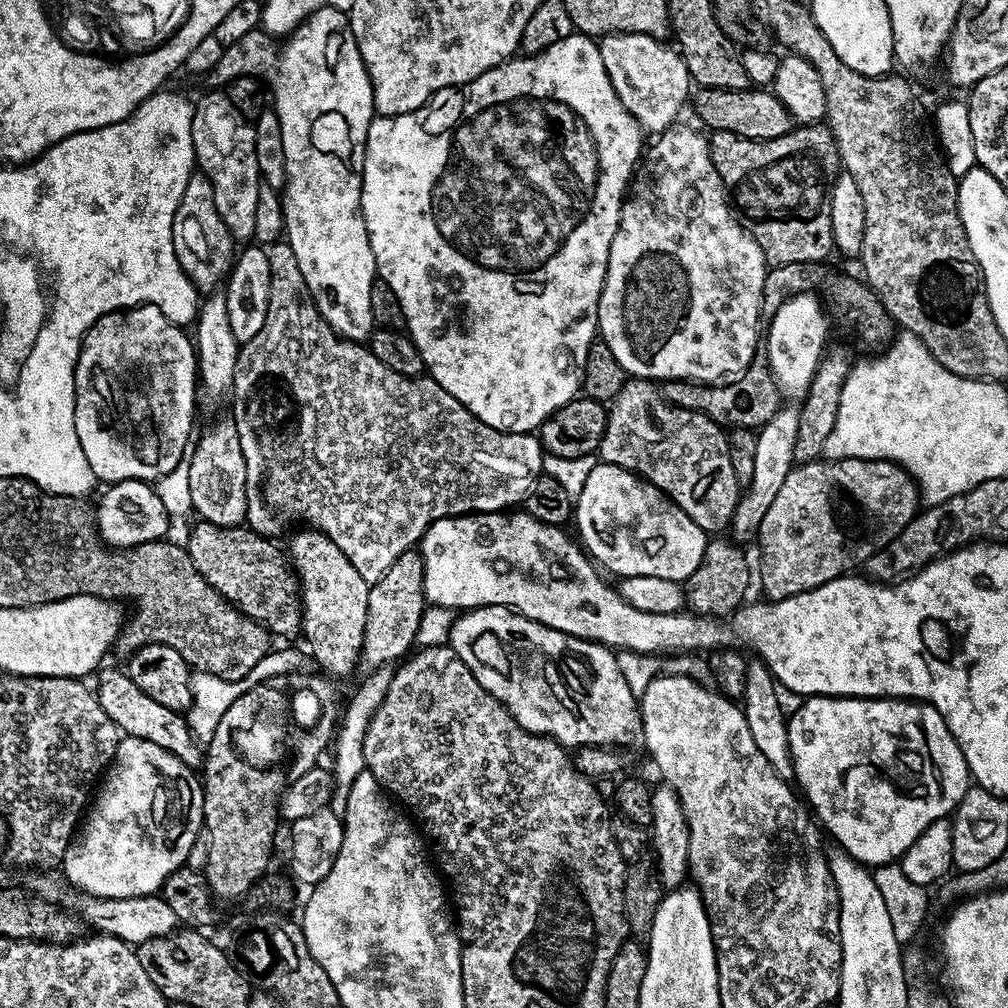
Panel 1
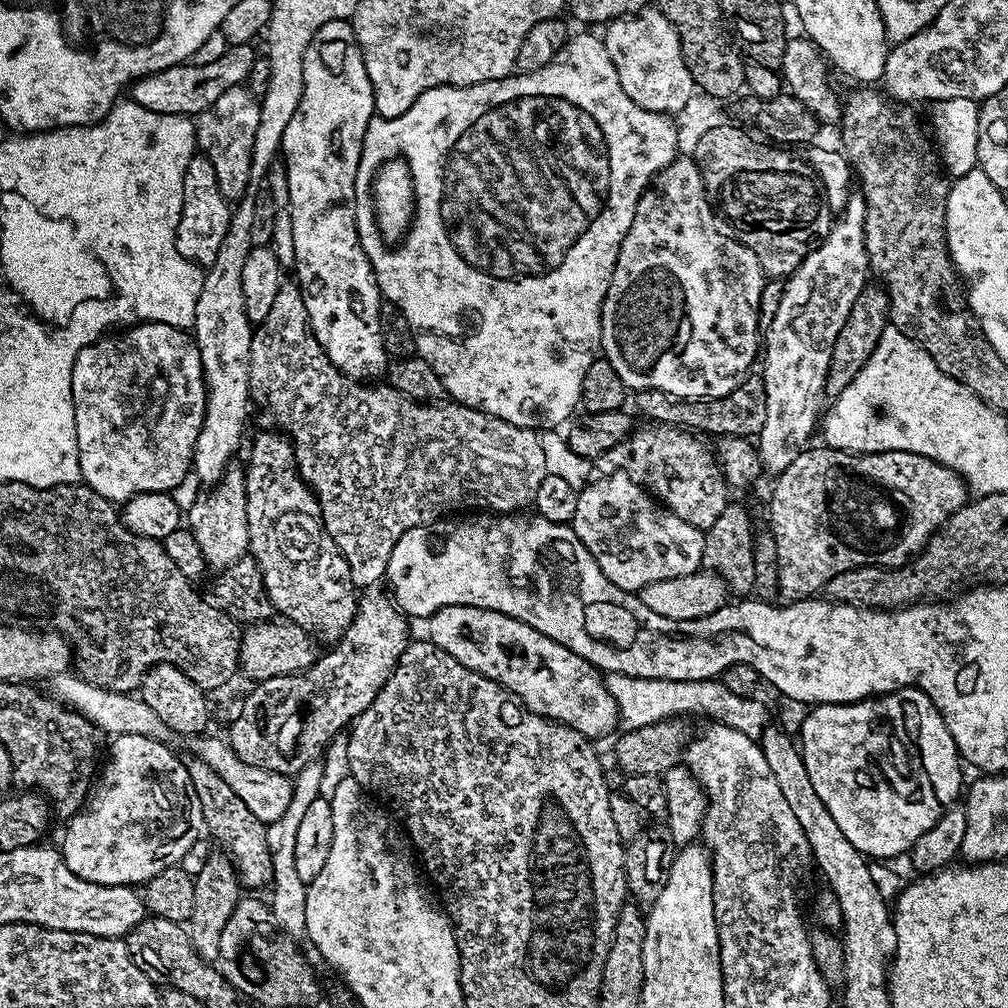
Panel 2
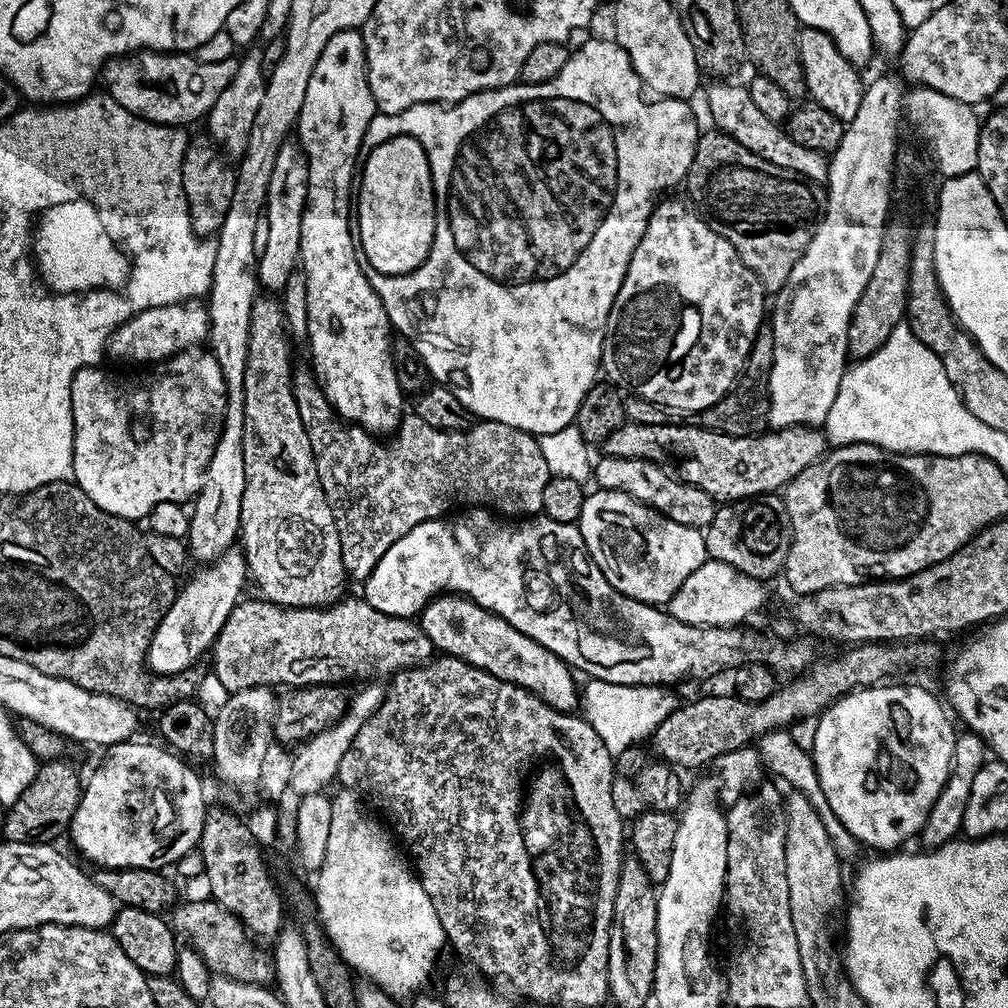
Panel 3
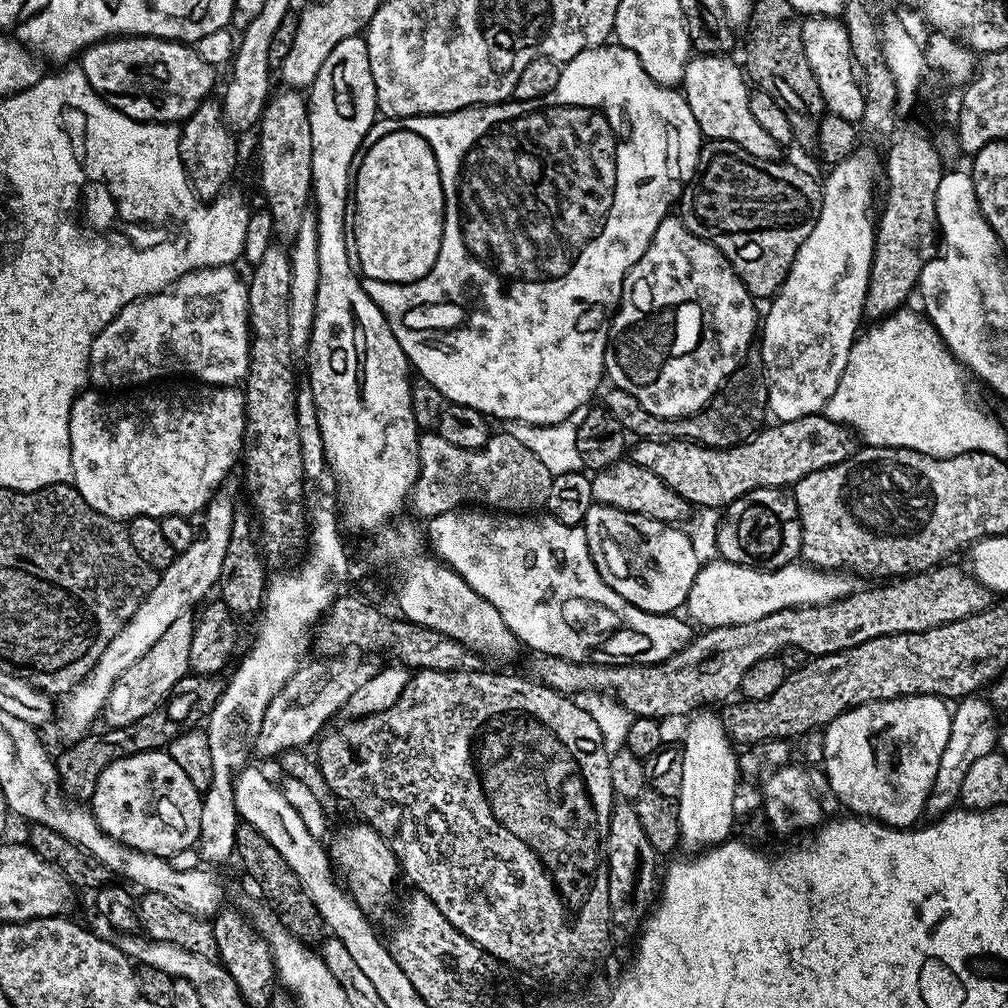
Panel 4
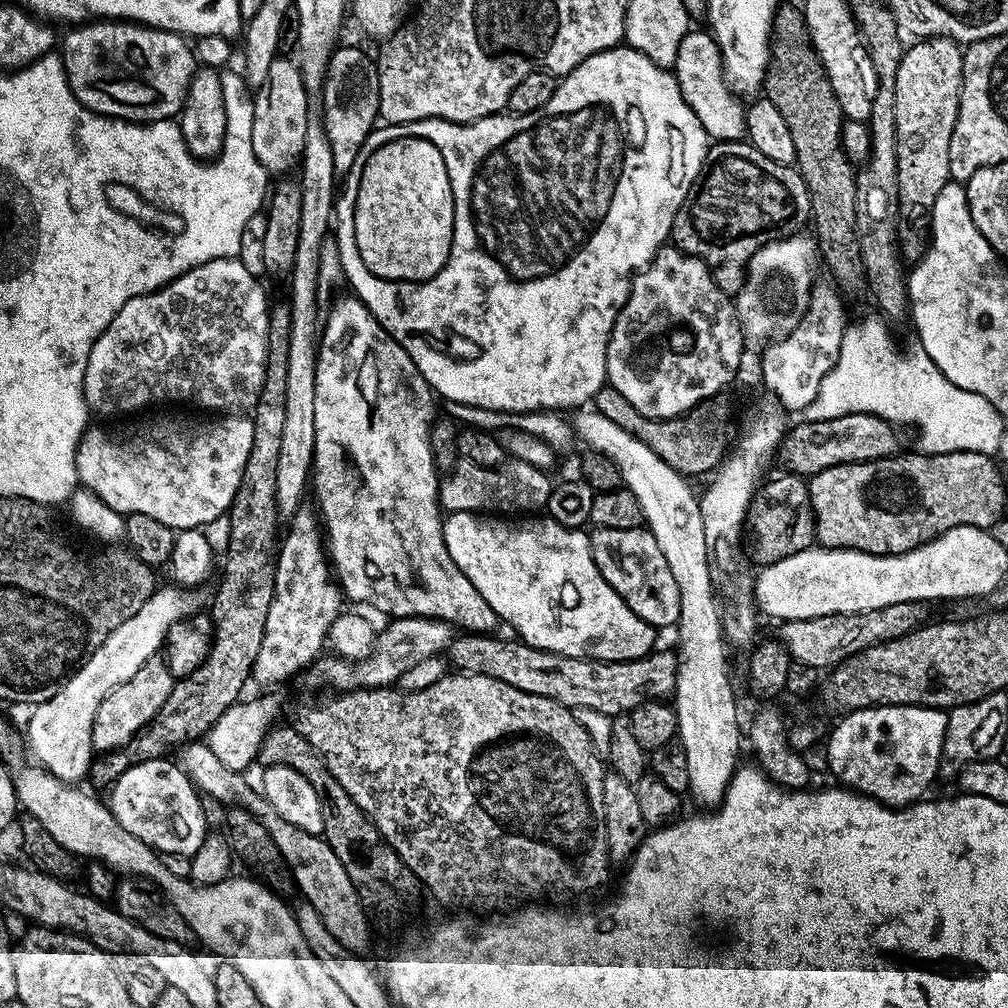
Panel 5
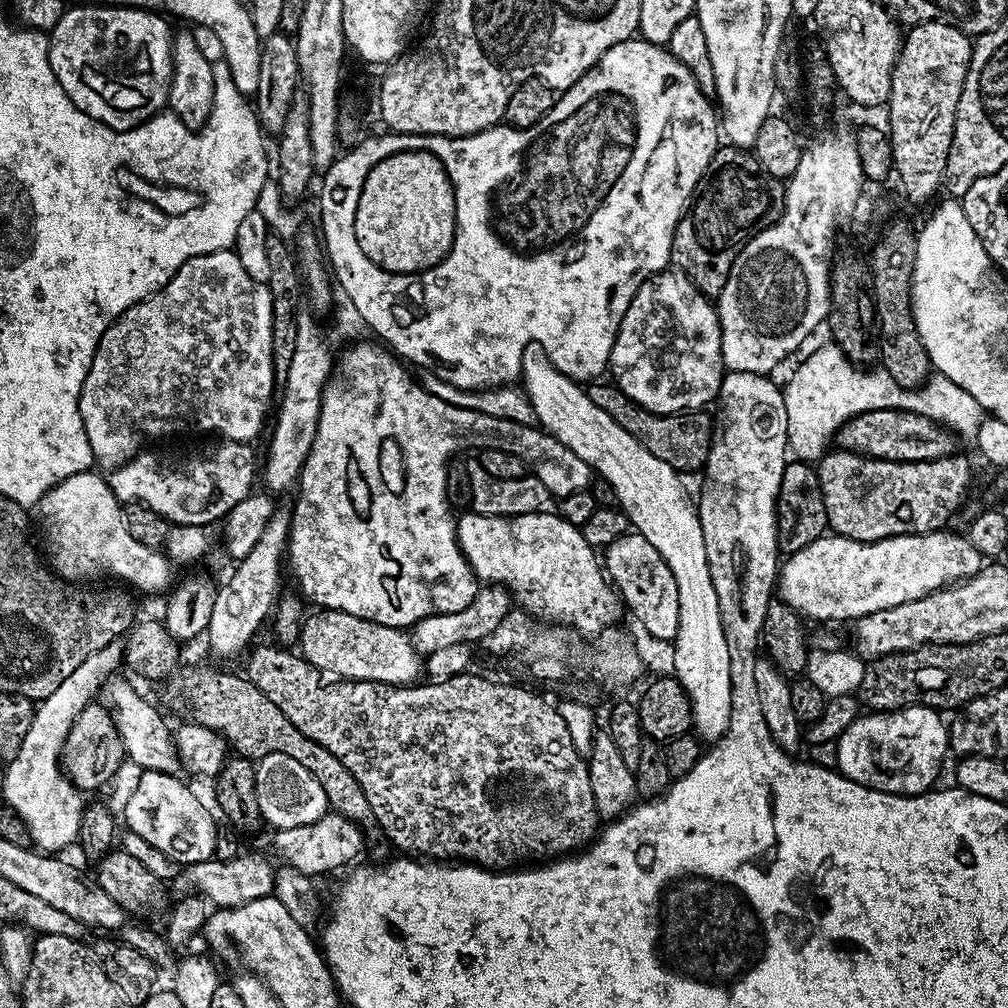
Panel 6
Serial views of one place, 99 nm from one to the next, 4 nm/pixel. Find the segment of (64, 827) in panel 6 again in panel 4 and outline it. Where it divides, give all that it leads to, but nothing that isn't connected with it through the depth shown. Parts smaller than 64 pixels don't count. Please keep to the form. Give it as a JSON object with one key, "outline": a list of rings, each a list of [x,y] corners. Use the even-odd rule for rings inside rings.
{"outline":[[[221,490],[212,497],[212,501],[202,513],[204,529],[201,527],[198,538],[184,552],[179,553],[159,573],[154,590],[138,606],[138,610],[126,623],[124,629],[117,634],[106,646],[98,662],[92,667],[92,672],[81,684],[72,689],[63,697],[64,703],[64,732],[69,741],[75,742],[89,731],[88,728],[97,719],[101,719],[108,696],[112,687],[123,676],[123,672],[134,666],[162,634],[169,629],[170,624],[179,616],[191,613],[191,608],[207,594],[215,589],[220,582],[222,574],[222,561],[226,559],[226,550],[230,546],[230,532],[232,523],[238,511],[237,505],[232,505],[232,496],[227,490]]]}

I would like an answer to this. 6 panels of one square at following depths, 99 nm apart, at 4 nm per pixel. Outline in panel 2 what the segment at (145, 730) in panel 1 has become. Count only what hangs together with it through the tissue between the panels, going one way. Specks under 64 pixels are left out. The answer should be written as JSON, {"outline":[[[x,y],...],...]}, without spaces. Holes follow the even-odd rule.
{"outline":[[[192,758],[187,761],[187,766],[194,786],[194,794],[198,794],[198,802],[202,802],[202,818],[207,835],[221,844],[217,845],[236,865],[241,885],[247,889],[271,885],[273,870],[268,848],[267,825],[258,820],[252,811],[243,805],[242,799],[226,786],[226,782],[205,761]]]}

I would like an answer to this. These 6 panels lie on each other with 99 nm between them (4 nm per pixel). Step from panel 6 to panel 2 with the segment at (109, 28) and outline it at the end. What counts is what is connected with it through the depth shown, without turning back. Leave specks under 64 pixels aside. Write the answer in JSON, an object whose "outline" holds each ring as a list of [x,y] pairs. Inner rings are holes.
{"outline":[[[233,44],[215,62],[207,66],[198,66],[191,62],[175,64],[161,72],[143,76],[131,85],[130,98],[138,106],[146,106],[146,110],[154,110],[158,114],[174,114],[195,118],[214,106],[214,101],[222,98],[226,90],[241,87],[247,81],[253,63],[258,59],[252,44]]]}

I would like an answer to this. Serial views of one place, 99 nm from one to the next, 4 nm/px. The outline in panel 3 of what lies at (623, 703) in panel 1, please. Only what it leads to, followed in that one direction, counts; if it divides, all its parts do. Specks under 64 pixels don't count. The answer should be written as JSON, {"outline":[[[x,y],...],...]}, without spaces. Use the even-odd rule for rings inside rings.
{"outline":[[[441,594],[424,607],[418,617],[420,629],[430,638],[433,649],[445,656],[456,656],[505,680],[533,692],[542,702],[559,712],[572,712],[578,704],[577,677],[573,669],[558,659],[546,646],[534,642],[526,634],[514,630],[510,622],[490,610],[478,606],[473,600],[459,594]]]}

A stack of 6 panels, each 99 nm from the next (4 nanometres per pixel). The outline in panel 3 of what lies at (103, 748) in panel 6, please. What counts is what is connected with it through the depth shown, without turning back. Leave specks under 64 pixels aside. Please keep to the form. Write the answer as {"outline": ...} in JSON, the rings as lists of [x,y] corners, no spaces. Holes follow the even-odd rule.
{"outline":[[[236,546],[213,561],[206,570],[196,573],[177,591],[174,602],[164,612],[159,625],[151,638],[145,660],[148,670],[153,675],[181,675],[203,653],[211,649],[217,634],[225,625],[230,611],[239,603],[243,595],[242,588],[248,582],[248,569],[243,551]]]}

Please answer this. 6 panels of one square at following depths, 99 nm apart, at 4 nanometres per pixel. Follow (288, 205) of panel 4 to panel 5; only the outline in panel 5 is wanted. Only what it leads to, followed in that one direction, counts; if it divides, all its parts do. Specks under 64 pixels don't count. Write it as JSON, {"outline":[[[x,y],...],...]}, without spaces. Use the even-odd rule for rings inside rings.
{"outline":[[[277,55],[276,60],[270,62],[270,70],[266,70],[266,78],[260,88],[255,89],[252,105],[254,106],[254,126],[250,126],[250,143],[254,145],[254,154],[258,162],[268,171],[269,177],[280,178],[297,167],[303,158],[303,147],[306,141],[307,116],[310,111],[310,96],[306,93],[300,65],[295,59],[287,55]]]}

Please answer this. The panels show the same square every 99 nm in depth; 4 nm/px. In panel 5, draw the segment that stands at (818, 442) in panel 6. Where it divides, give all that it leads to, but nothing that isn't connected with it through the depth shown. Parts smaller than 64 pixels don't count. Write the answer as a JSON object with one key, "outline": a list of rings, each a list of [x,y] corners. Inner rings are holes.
{"outline":[[[879,315],[844,329],[836,365],[822,378],[818,394],[806,410],[808,420],[829,420],[851,412],[880,416],[894,426],[909,424],[920,435],[919,451],[924,454],[947,452],[999,453],[1005,417],[982,394],[954,386],[934,366],[930,354],[919,346],[905,352],[896,349],[896,340]]]}

